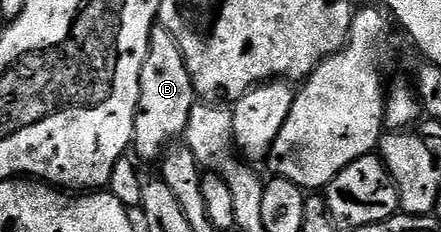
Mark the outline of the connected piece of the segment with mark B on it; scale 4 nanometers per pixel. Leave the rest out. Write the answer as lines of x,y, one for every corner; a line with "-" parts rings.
159,23
152,26
150,43
148,44
148,58
142,67
140,76
140,102
136,108
136,122
134,123
134,153
141,162
163,158
169,145
173,144
183,134
190,119
192,106
197,104
196,89
192,86
190,71
186,71
186,63
174,35
166,31
166,27

